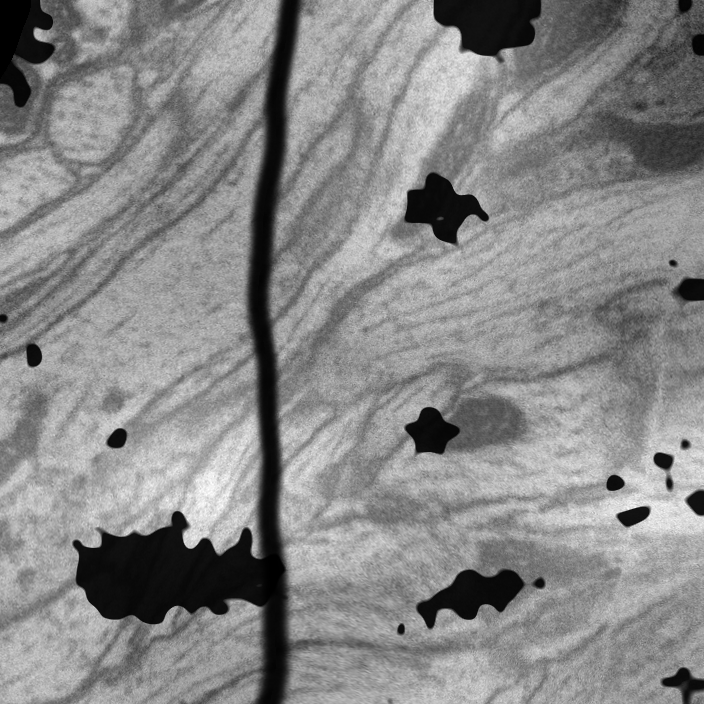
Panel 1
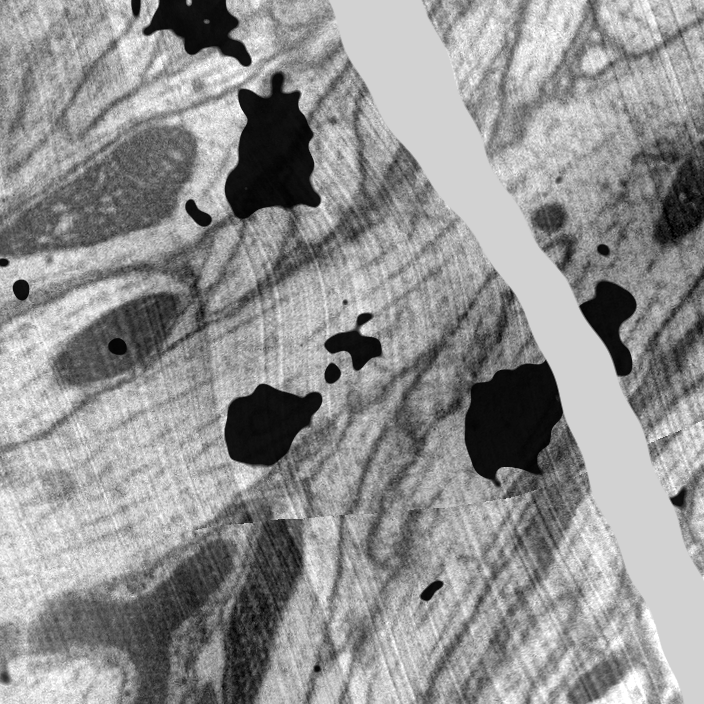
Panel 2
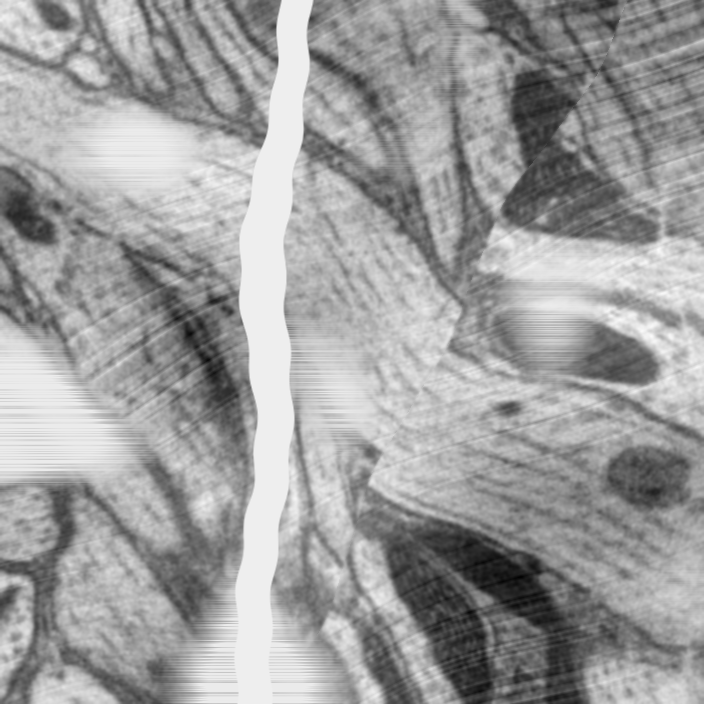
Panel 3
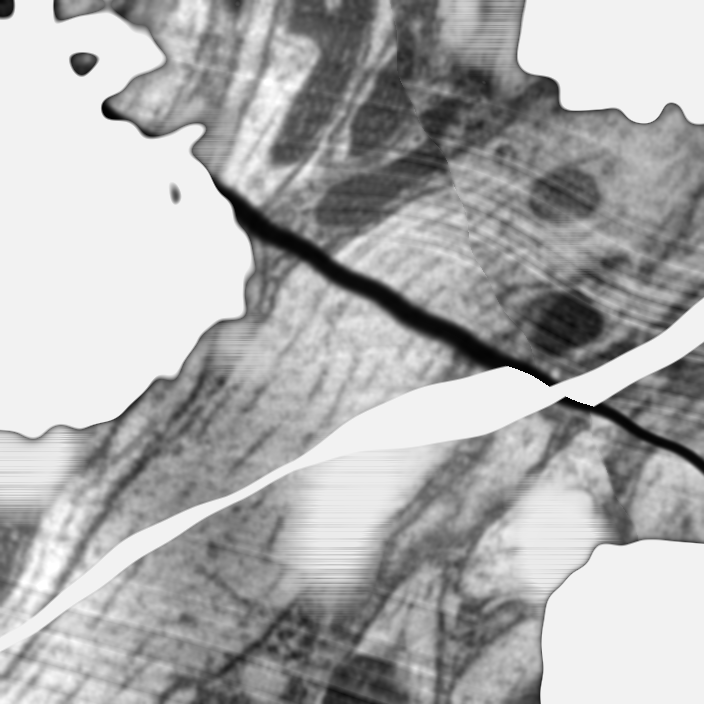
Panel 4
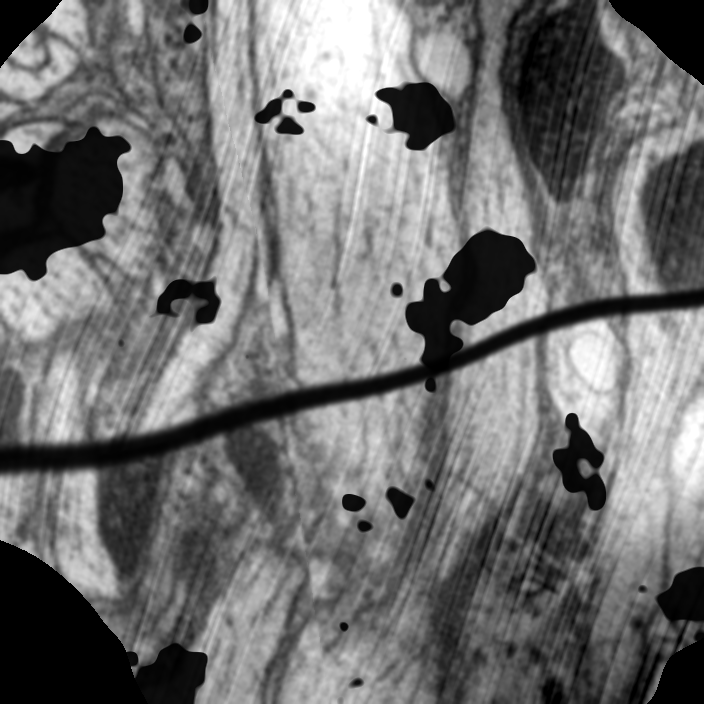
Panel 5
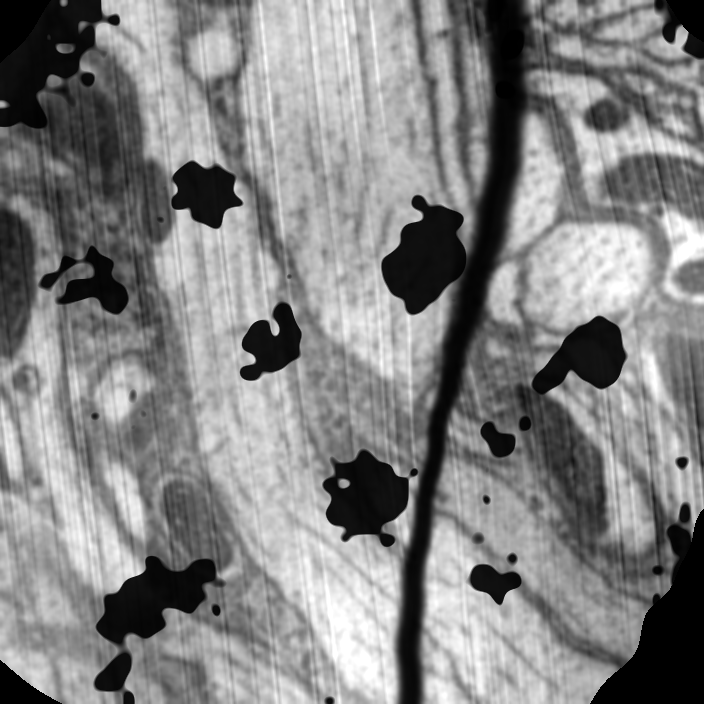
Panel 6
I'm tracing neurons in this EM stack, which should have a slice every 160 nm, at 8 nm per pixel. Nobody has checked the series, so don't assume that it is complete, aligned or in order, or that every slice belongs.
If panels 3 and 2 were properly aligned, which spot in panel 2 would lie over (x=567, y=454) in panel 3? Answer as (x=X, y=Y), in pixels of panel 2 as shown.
(x=111, y=460)

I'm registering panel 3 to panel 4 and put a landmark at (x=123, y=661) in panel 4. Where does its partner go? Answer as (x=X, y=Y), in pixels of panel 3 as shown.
(x=20, y=93)

